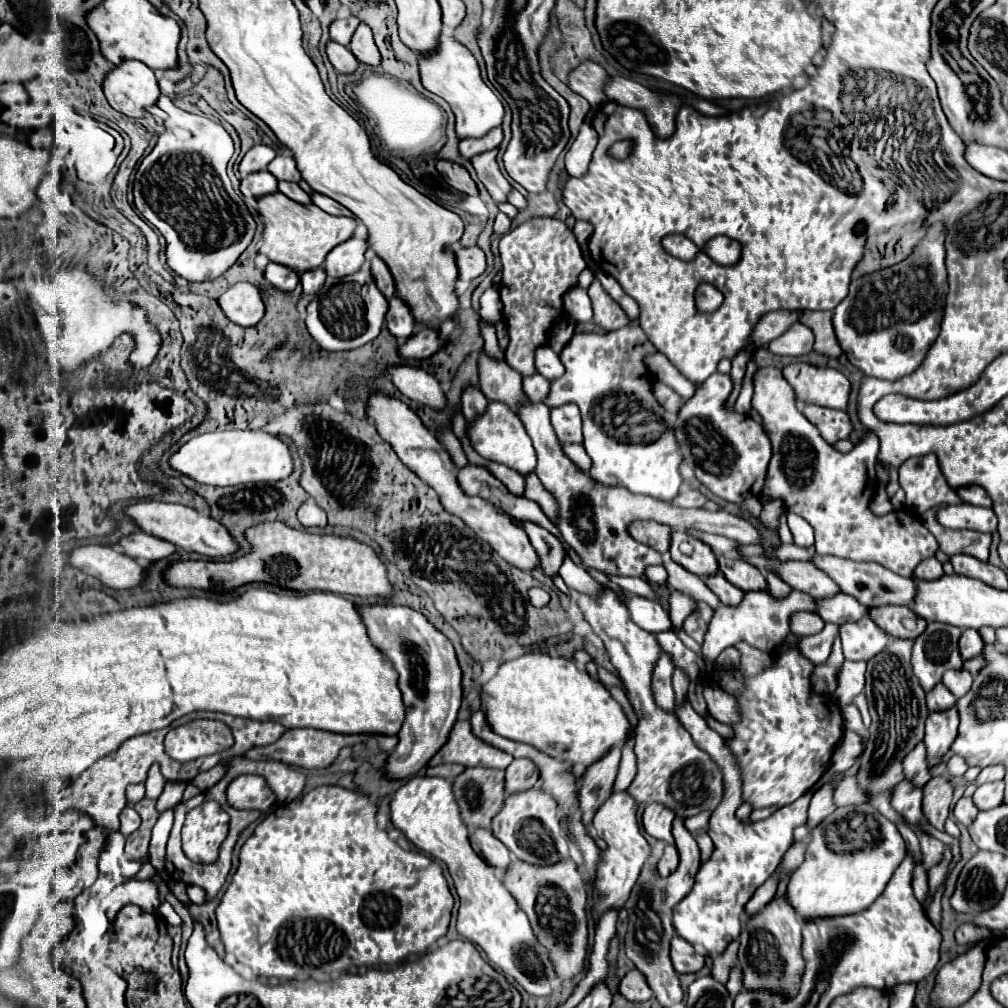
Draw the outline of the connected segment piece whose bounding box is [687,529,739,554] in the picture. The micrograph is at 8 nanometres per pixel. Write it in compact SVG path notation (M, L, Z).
M690 529L687 532L695 537L697 535L701 541L709 545L716 553L725 554L731 550L737 549L739 545L735 541L723 536L703 533L694 529Z

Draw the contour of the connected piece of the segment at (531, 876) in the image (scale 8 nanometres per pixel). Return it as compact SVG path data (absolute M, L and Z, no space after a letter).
M566 857L554 865L532 865L520 859L512 859L510 867L502 873L502 879L506 889L510 889L518 901L518 907L528 915L538 941L550 951L550 959L554 961L558 977L570 979L578 975L586 957L588 895L574 861Z

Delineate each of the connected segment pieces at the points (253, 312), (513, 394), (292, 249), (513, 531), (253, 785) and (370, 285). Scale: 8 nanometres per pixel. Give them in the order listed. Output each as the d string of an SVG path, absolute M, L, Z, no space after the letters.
M236 283L218 299L224 315L240 327L254 327L264 317L264 301L260 289L250 283Z
M482 351L478 359L478 371L480 389L490 401L506 401L512 411L516 411L520 401L528 401L528 397L522 397L520 373L516 369L510 369L506 361L494 359L486 351Z
M280 191L258 199L258 213L264 217L264 245L260 247L260 253L264 253L274 263L296 269L298 273L322 267L326 253L330 253L330 247L348 241L356 229L354 219L326 215L314 203L296 203Z
M370 393L368 401L366 401L366 417L372 419L378 433L394 447L394 451L398 453L402 463L408 465L414 473L418 473L418 477L422 481L426 481L440 495L440 501L448 513L454 513L456 517L466 521L466 525L480 539L490 543L494 547L494 551L510 565L514 565L522 571L534 571L536 567L540 567L538 553L532 547L528 535L524 533L524 529L520 525L516 525L506 513L496 511L494 505L490 505L488 501L482 501L478 497L466 497L466 493L462 493L462 489L458 489L458 483L454 481L454 463L452 463L450 455L444 451L444 447L436 441L436 437L426 429L426 425L420 421L420 417L404 401L384 395L384 393Z
M238 775L226 789L228 803L236 809L262 811L264 815L276 809L276 797L258 775Z
M364 265L360 271L348 277L342 277L342 279L328 277L326 279L322 289L312 297L308 305L306 327L310 335L318 341L318 345L328 351L358 349L378 337L384 325L386 311L388 311L388 301L386 297L382 297L382 293L374 285L368 265Z

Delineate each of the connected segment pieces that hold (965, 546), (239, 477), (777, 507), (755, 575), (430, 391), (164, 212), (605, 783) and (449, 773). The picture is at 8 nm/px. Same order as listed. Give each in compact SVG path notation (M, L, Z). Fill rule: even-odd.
M938 507L936 509L928 509L922 515L922 523L938 539L940 549L946 555L952 557L956 553L966 553L966 555L972 555L972 557L976 557L980 561L988 561L988 549L990 549L990 543L992 543L992 535L990 533L944 529L936 521L936 511L938 511Z
M220 431L202 433L188 443L184 443L174 455L170 455L168 465L204 485L228 487L242 483L262 483L280 481L292 473L292 459L288 445L276 435L264 431Z
M779 499L773 500L763 506L762 512L758 518L764 527L777 531L779 526L779 517L783 510L783 502Z
M718 557L720 571L724 577L732 583L738 585L742 591L754 591L754 589L766 589L766 579L764 575L750 565L748 561L742 559L730 559L730 557Z
M398 363L398 365L388 365L386 371L396 389L408 399L422 405L430 405L434 409L442 409L446 405L440 383L426 369Z
M166 95L158 99L158 107L168 113L164 121L164 133L158 137L156 147L150 155L146 155L136 171L134 179L134 205L142 213L142 217L158 227L158 231L164 235L168 247L166 247L166 259L168 267L178 273L180 277L188 281L208 281L216 275L216 261L222 263L220 273L226 271L228 261L238 261L242 251L250 245L254 237L256 223L252 215L248 213L244 201L236 195L236 191L230 185L226 165L234 153L234 145L230 135L224 131L224 127L204 115L192 115L188 111L178 109Z
M612 749L602 761L590 765L580 781L580 809L582 825L592 833L592 817L602 807L602 803L612 795L614 781L620 765L620 749Z
M446 763L446 765L438 765L438 767L428 767L426 775L430 777L444 777L444 779L452 779L462 771L462 765L456 763Z

